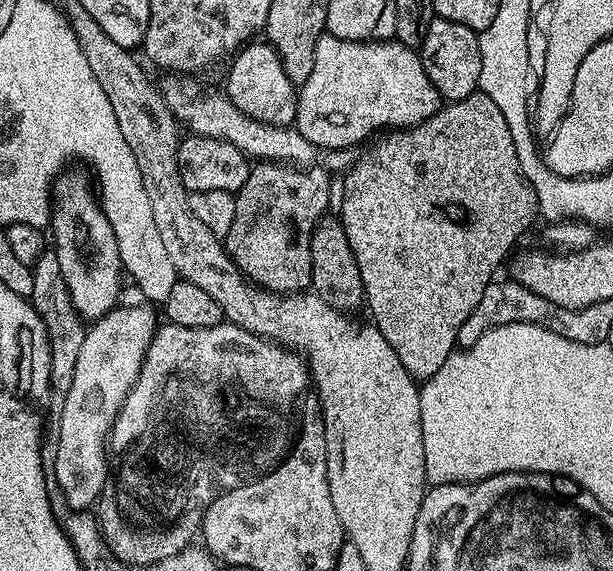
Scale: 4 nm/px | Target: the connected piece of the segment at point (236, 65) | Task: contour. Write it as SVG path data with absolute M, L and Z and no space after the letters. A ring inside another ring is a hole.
M265 40L250 41L236 51L229 64L229 75L225 78L223 90L233 101L235 108L239 108L239 112L271 126L289 128L296 123L299 90L289 79L287 72L283 72L283 64L274 46Z

